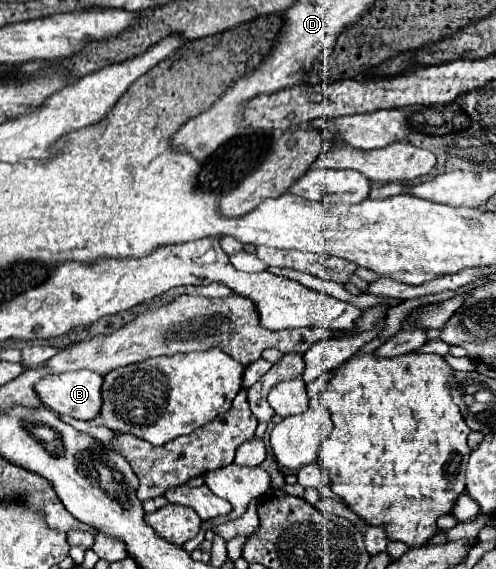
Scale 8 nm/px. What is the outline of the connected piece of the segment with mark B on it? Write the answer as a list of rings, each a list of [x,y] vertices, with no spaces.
[[[86,369],[74,373],[48,375],[36,385],[36,393],[44,399],[46,407],[56,413],[76,419],[94,419],[102,407],[102,383],[100,373]]]

